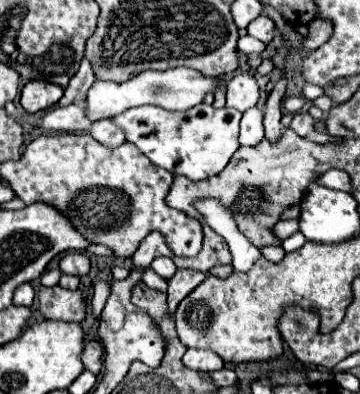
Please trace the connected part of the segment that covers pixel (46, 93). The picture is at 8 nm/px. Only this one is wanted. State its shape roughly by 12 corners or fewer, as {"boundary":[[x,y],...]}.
{"boundary":[[30,81],[22,89],[24,111],[48,109],[64,95],[48,81]]}

